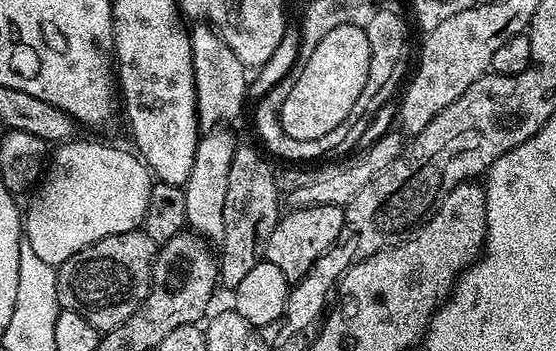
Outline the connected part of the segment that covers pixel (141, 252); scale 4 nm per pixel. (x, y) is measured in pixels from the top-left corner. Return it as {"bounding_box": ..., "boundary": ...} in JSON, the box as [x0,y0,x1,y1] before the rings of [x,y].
{"bounding_box":[57,230,158,333],"boundary":[[[144,230],[128,231],[95,241],[87,249],[72,255],[63,261],[57,270],[58,305],[62,311],[79,313],[86,321],[91,321],[99,333],[115,329],[127,317],[131,317],[145,302],[149,283],[153,279],[153,258],[157,256],[158,244],[145,235]]]}

